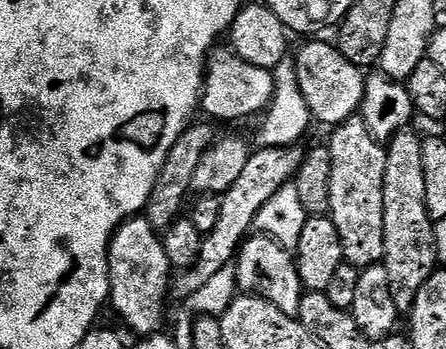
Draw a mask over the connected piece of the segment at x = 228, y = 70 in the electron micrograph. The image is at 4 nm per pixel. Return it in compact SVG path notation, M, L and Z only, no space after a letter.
M226 46L215 47L210 53L202 81L200 108L203 113L206 111L211 116L207 116L211 121L246 120L257 112L265 113L273 98L274 77L271 69L244 62Z

